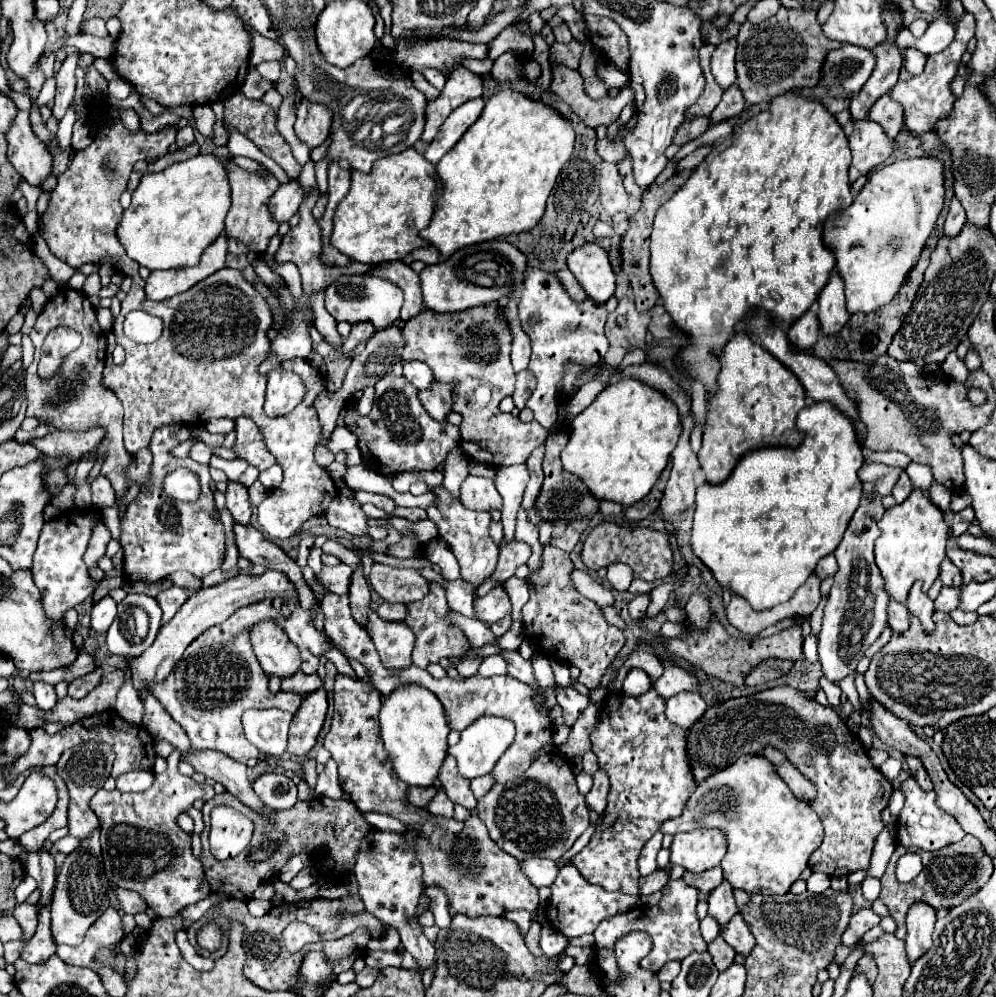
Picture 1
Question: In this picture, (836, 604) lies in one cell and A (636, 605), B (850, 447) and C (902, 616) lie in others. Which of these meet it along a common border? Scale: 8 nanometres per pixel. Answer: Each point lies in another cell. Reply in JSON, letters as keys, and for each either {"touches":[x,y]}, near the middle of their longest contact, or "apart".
{"A":"apart","B":{"touches":[850,518]},"C":{"touches":[887,612]}}

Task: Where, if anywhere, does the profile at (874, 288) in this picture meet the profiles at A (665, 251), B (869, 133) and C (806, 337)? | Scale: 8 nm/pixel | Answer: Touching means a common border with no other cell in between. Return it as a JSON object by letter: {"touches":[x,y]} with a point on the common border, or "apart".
{"A":{"touches":[829,250]},"B":{"touches":[881,165]},"C":{"touches":[818,319]}}

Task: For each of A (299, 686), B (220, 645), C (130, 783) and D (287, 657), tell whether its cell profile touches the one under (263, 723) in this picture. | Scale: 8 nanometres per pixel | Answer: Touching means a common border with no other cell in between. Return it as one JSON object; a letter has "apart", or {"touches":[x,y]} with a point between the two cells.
{"A":"apart","B":{"touches":[259,709]},"C":"apart","D":"apart"}

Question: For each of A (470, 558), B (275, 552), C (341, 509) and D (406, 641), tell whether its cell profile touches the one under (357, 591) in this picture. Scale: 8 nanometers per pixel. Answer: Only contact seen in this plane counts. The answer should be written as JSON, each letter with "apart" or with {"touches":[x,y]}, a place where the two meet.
{"A":"apart","B":"apart","C":"apart","D":{"touches":[367,616]}}

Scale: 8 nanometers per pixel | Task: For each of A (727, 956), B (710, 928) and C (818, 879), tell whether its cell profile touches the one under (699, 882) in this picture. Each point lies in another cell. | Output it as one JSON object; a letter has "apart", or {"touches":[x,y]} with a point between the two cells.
{"A":"apart","B":"apart","C":"apart"}

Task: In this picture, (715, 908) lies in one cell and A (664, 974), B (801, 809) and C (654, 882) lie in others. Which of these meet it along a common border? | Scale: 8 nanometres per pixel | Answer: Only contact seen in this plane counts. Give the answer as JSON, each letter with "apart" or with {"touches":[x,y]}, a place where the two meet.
{"A":"apart","B":{"touches":[729,882]},"C":"apart"}

